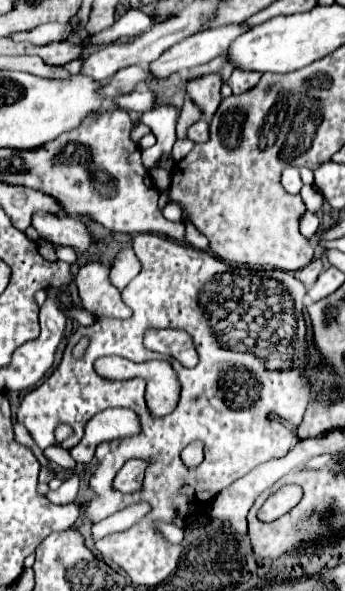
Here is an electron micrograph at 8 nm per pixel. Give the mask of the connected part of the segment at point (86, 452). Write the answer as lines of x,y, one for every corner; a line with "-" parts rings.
132,409
100,411
88,421
82,441
74,449
70,449
70,455
76,463
90,463
96,445
100,445
102,441
114,441
114,439
133,436
140,430
140,419

